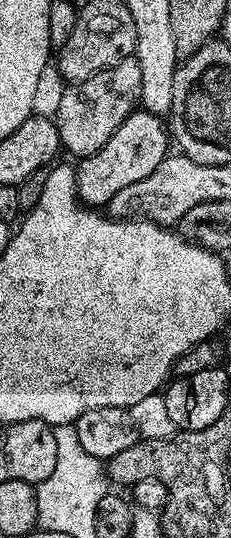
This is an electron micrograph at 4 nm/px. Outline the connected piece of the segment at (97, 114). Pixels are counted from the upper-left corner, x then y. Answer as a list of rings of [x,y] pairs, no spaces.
[[[135,57],[123,58],[118,64],[63,88],[65,90],[60,94],[60,103],[54,113],[60,145],[65,151],[76,154],[77,159],[85,158],[98,152],[98,148],[102,148],[102,144],[118,132],[122,120],[126,120],[126,116],[133,114],[140,106],[142,68]]]

